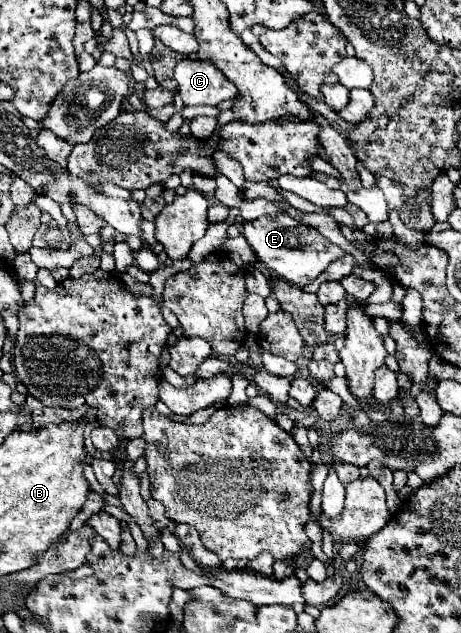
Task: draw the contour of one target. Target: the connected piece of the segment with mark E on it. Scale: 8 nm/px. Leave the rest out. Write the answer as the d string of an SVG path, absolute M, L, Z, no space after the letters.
M279 213L275 217L261 217L255 221L247 221L241 227L243 227L243 235L249 241L259 263L263 263L271 271L275 271L281 279L295 283L299 287L305 287L311 281L315 281L317 275L321 271L325 271L331 261L345 255L343 249L339 249L337 245L327 241L317 229L301 225L299 221L295 221L289 215Z

